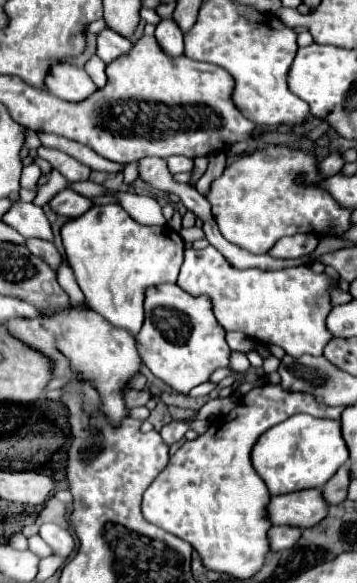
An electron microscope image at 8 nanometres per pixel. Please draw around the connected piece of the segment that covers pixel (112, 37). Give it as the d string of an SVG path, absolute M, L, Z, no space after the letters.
M105 27L99 35L97 35L97 55L105 61L111 63L113 59L117 59L119 55L127 53L131 49L131 41L115 31L111 31L109 27Z

